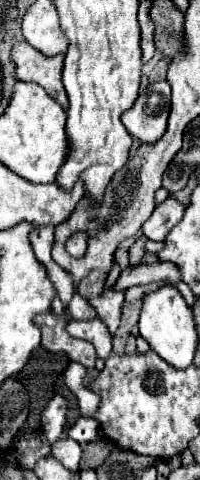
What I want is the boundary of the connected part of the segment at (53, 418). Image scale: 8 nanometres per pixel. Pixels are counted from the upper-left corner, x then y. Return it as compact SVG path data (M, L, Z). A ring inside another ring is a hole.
M55 394L51 398L51 402L45 406L41 422L43 422L45 436L51 444L61 438L61 432L63 432L65 420L67 420L67 412L69 412L69 400L61 394Z

